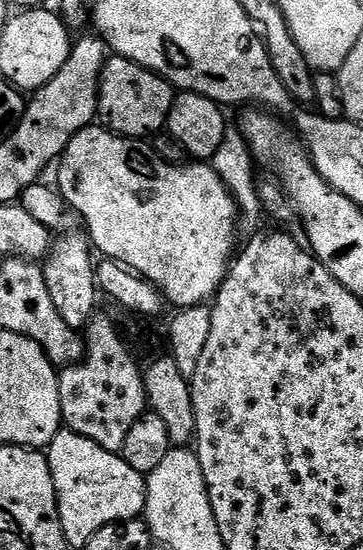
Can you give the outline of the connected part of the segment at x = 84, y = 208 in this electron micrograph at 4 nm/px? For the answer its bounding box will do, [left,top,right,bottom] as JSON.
[57,125,240,308]

